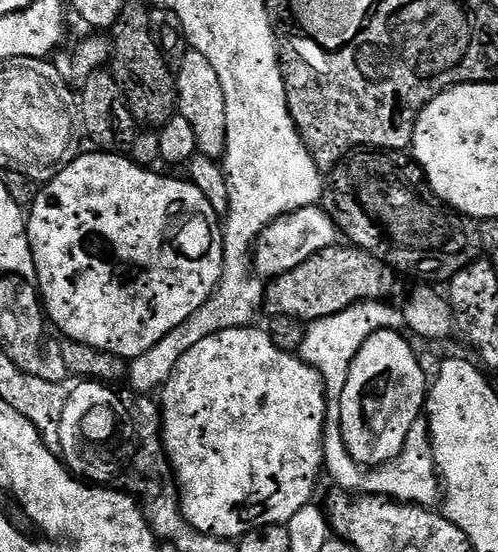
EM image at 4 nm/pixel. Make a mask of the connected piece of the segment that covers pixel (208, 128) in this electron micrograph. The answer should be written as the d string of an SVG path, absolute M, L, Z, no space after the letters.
M189 48L180 60L175 70L177 83L177 109L183 116L183 120L187 120L191 124L191 129L195 132L195 140L197 141L197 153L206 154L208 158L214 160L220 159L225 152L227 144L227 100L223 96L223 84L219 84L219 76L215 73L215 68L207 60L207 56L203 56L203 52Z

